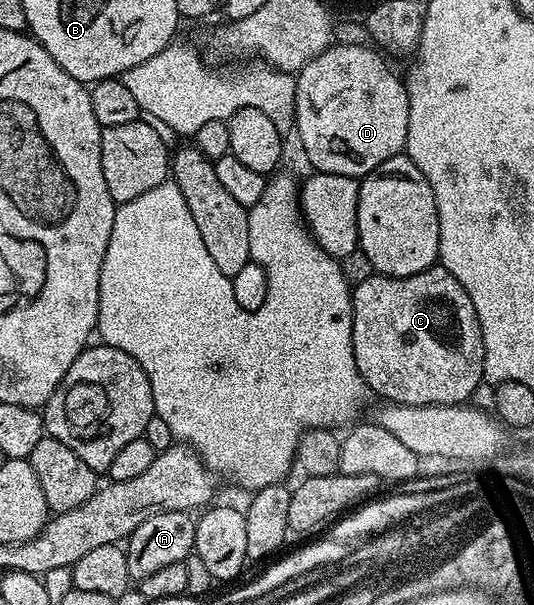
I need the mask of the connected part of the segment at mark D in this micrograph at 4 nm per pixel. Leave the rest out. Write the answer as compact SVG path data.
M333 44L318 56L314 56L314 60L310 60L295 75L294 134L295 137L300 137L300 146L304 149L313 171L350 176L359 180L374 168L378 168L378 164L390 160L404 150L410 124L408 88L405 79L401 75L399 78L384 61L385 55L377 52L371 45Z

